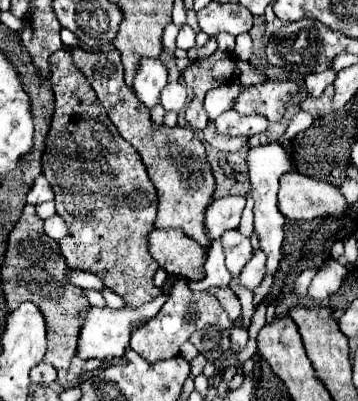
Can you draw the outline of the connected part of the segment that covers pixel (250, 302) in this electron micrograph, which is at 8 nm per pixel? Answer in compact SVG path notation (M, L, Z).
M238 289L236 295L240 297L240 303L242 303L242 325L240 325L240 329L248 329L250 327L250 319L254 315L254 299L252 299L252 293L248 293L246 289Z

